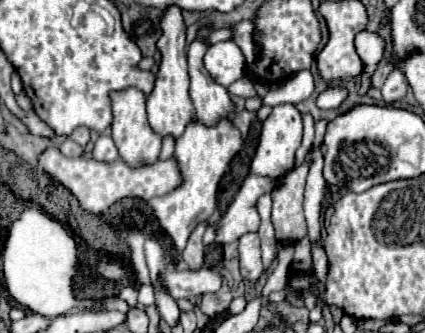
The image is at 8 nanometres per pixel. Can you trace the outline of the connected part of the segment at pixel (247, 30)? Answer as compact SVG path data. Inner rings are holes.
M252 20L238 22L232 30L234 30L232 40L242 48L246 60L246 67L248 69L254 62L254 44L252 44L252 30L254 30L254 22L252 22Z

